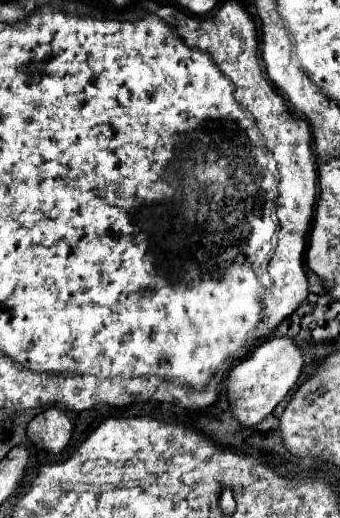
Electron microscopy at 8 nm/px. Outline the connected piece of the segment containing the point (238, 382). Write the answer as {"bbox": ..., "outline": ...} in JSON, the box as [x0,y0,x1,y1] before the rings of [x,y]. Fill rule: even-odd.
{"bbox":[226,336,304,426],"outline":[[[274,336],[264,340],[250,358],[242,360],[238,366],[232,368],[226,380],[226,396],[230,402],[232,416],[242,426],[254,426],[262,422],[290,392],[290,388],[298,382],[298,376],[302,372],[304,360],[296,346],[296,342],[288,336]]]}

